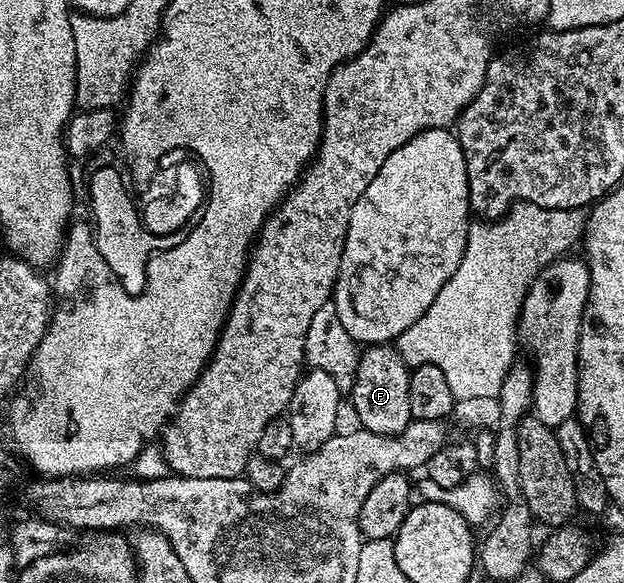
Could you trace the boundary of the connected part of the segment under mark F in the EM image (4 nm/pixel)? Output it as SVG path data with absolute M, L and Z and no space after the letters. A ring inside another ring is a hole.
M393 344L367 345L361 350L354 388L348 393L354 400L354 413L361 428L380 435L396 435L408 427L412 419L408 407L410 370Z

